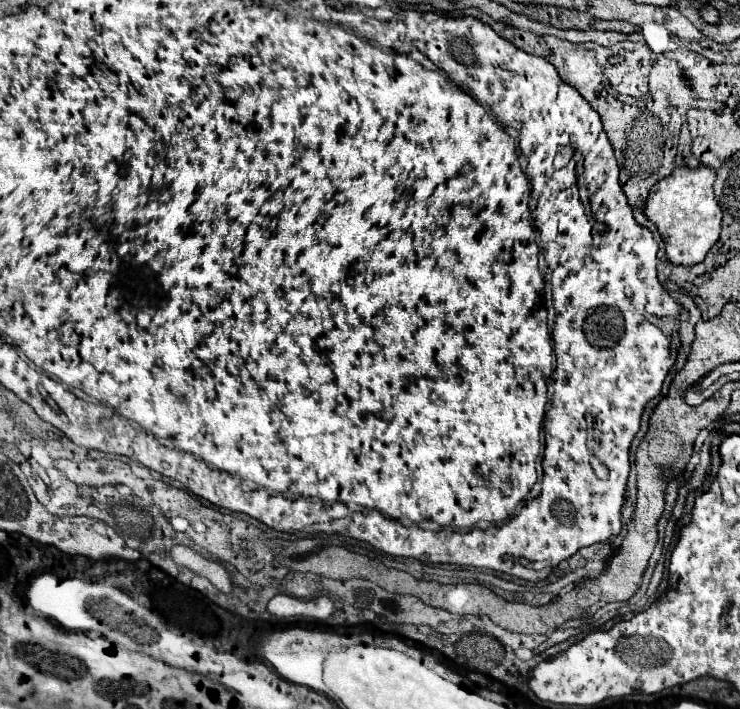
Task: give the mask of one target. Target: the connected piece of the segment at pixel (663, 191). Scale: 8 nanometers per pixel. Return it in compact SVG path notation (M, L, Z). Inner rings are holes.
M679 166L649 190L645 202L645 216L657 226L665 242L667 256L673 264L699 264L711 250L711 246L719 240L721 208L713 194L713 182L715 170L711 168L697 166L695 170L689 170L687 166Z

